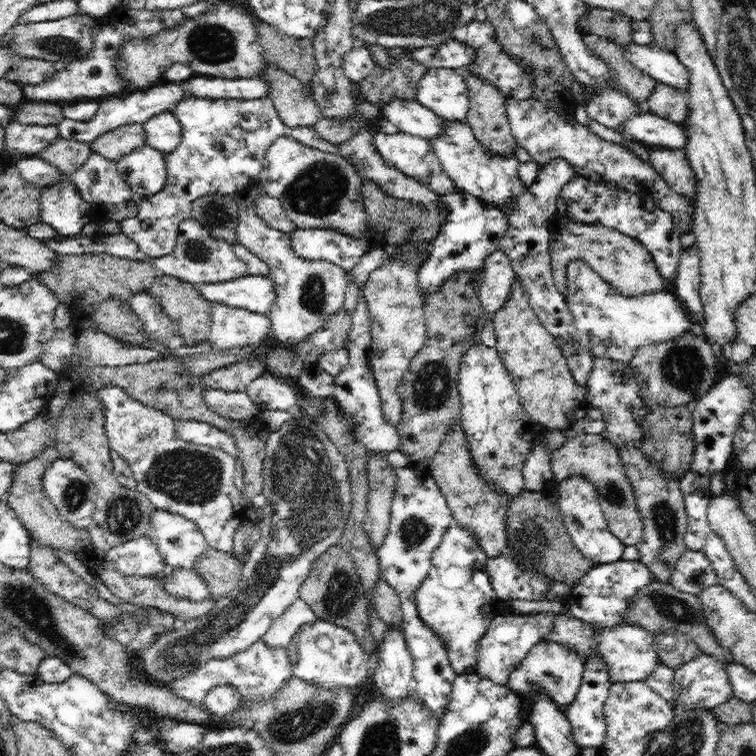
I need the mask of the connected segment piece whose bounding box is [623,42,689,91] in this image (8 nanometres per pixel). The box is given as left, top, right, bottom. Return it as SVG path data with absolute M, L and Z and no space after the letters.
M628 43L623 45L624 55L637 69L655 81L684 91L689 82L688 69L670 52L654 43Z

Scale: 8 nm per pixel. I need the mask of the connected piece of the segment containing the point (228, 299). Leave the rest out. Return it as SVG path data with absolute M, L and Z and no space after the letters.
M247 275L228 282L202 283L197 286L200 297L210 303L248 310L251 314L267 315L276 301L276 288L269 277Z

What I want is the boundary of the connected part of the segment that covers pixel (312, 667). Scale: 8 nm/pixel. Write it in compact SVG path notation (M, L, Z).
M318 619L303 624L297 636L297 661L291 666L293 676L318 683L321 687L361 685L368 677L368 658L353 632Z

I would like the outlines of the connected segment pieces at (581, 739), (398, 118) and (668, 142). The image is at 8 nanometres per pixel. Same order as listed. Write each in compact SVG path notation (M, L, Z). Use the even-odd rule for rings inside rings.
M586 660L587 666L584 673L583 685L580 686L579 694L574 704L565 708L568 721L572 728L572 737L574 742L580 748L602 747L606 732L606 723L604 718L604 706L609 695L609 688L612 684L605 664L601 660Z
M393 98L380 106L381 117L395 124L398 130L428 141L441 133L442 117L417 100Z
M648 111L626 119L621 124L621 130L635 142L655 148L682 149L687 139L682 124L670 122Z

